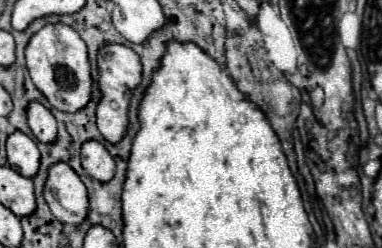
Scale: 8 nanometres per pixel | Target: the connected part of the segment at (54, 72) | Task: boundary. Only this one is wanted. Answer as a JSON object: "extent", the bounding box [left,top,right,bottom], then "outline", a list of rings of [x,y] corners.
{"extent":[26,22,90,112],"outline":[[[62,22],[46,24],[36,34],[32,34],[26,50],[26,68],[30,72],[30,78],[34,86],[48,98],[48,102],[62,110],[62,112],[78,112],[82,110],[90,100],[90,62],[88,62],[88,50],[84,40],[78,36],[78,32]]]}

